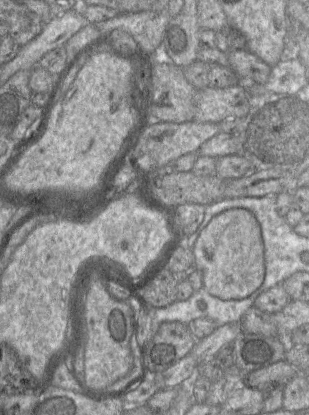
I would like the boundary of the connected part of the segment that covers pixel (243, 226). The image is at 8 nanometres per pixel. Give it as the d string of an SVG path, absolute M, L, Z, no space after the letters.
M233 208L214 216L192 248L194 267L202 274L202 287L220 300L241 300L254 293L265 276L260 225L247 209Z

